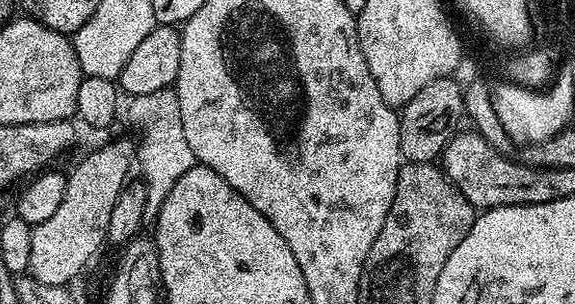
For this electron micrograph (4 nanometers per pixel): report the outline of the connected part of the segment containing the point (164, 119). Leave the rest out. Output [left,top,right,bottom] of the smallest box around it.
[128,88,196,221]

